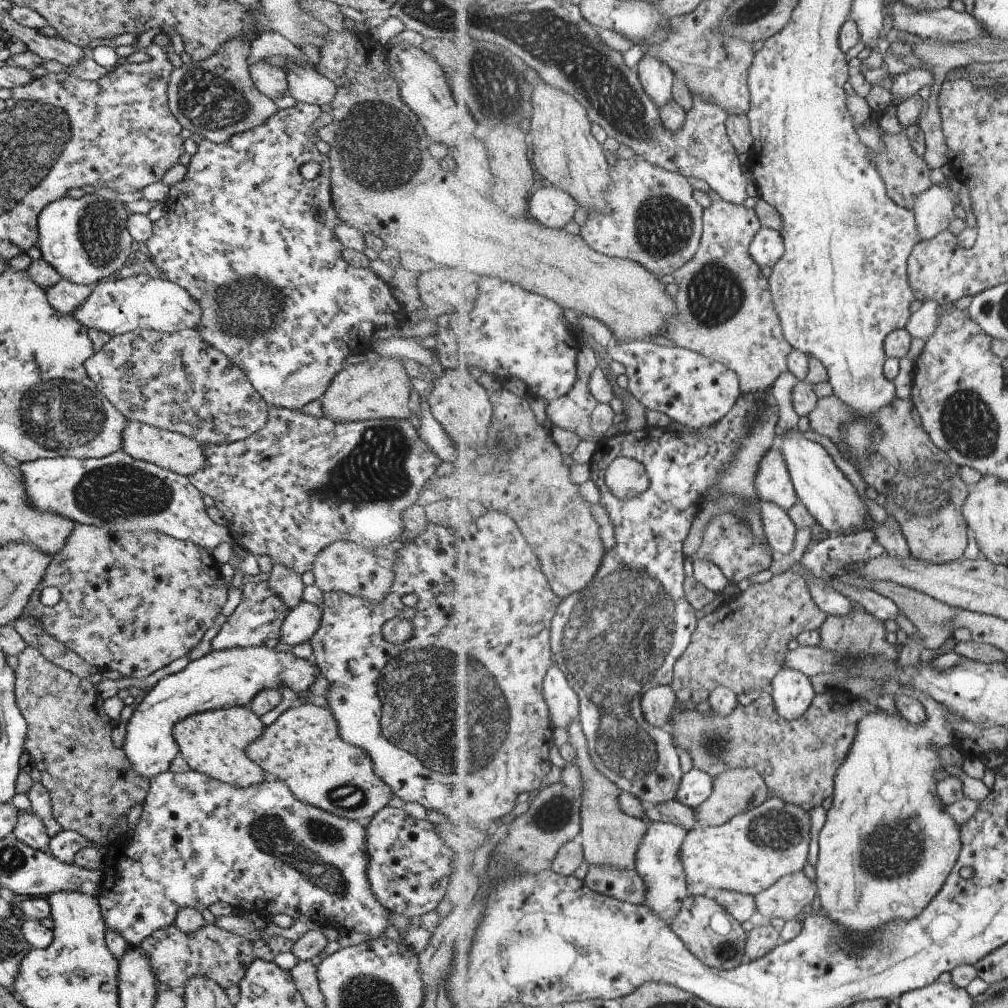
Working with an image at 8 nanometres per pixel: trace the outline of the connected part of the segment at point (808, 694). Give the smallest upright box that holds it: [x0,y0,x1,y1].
[770,667,816,720]

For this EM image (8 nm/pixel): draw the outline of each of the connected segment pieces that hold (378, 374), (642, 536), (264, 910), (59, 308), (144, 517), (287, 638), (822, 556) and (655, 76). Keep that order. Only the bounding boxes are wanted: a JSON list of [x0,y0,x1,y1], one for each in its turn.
[[320,357,414,422],[553,393,779,804],[96,769,387,947],[44,279,91,315],[17,451,232,551],[280,600,322,646],[800,530,886,579],[637,55,677,107]]

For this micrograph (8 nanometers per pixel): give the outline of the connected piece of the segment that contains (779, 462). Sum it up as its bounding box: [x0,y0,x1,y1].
[755,446,799,511]

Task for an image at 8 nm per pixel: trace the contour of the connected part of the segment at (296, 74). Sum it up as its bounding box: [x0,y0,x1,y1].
[284,63,336,106]

